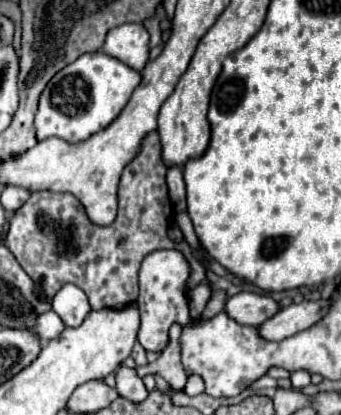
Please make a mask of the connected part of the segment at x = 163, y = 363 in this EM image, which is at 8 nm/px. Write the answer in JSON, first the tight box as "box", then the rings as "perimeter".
{"box":[136,325,186,389],"perimeter":[[[172,325],[169,329],[169,344],[162,355],[154,361],[154,363],[148,363],[148,365],[136,367],[139,377],[145,377],[146,375],[156,375],[160,373],[168,385],[172,385],[174,389],[182,389],[186,385],[186,373],[184,373],[184,367],[182,367],[182,361],[180,361],[180,333],[182,333],[182,327],[180,325]]]}

